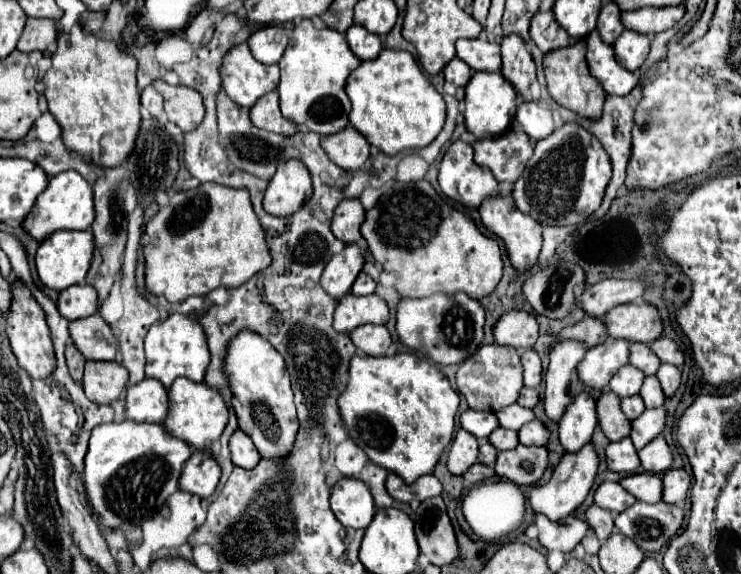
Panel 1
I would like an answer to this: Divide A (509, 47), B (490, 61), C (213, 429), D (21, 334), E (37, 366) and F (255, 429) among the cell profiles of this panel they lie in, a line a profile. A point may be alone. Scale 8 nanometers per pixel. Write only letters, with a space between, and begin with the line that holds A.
A
B
C
D E
F

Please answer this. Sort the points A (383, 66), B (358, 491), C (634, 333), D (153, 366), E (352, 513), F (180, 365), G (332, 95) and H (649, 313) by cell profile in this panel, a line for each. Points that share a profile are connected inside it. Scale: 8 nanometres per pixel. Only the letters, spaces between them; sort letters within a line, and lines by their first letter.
A
B E
C H
D F
G

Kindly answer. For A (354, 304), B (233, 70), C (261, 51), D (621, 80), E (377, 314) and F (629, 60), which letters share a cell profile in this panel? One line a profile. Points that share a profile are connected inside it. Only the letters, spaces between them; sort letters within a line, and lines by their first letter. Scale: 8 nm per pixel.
A E
B
C
D
F

